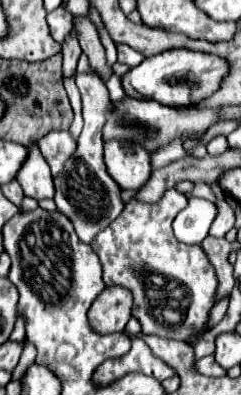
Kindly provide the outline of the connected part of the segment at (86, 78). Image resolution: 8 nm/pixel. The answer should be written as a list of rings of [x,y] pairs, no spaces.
[[[77,73],[75,77],[77,87],[83,97],[83,131],[77,137],[77,151],[65,161],[63,171],[53,177],[55,185],[55,205],[57,211],[63,211],[75,227],[77,237],[91,245],[93,239],[97,237],[99,231],[103,231],[109,223],[113,223],[121,211],[123,211],[123,201],[121,201],[121,189],[117,183],[107,175],[107,167],[103,161],[103,125],[107,117],[107,105],[109,105],[109,91],[101,83],[101,79],[95,73]]]

